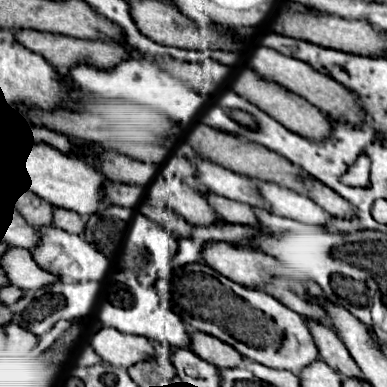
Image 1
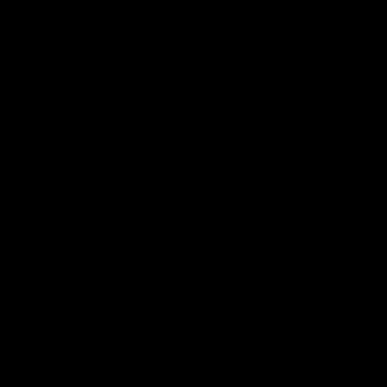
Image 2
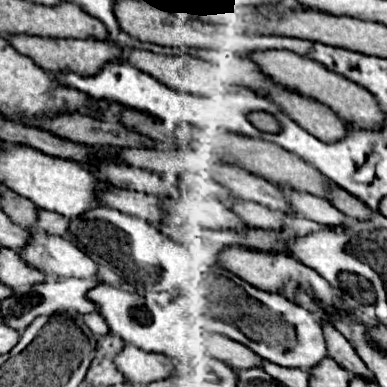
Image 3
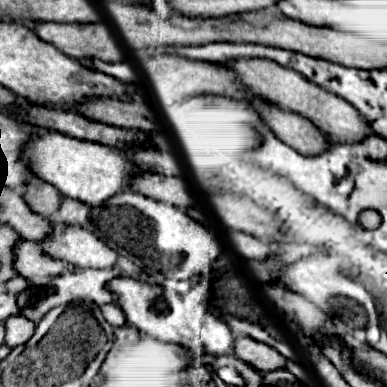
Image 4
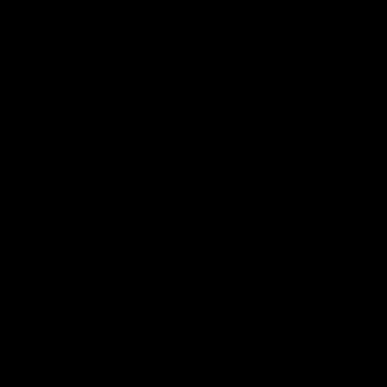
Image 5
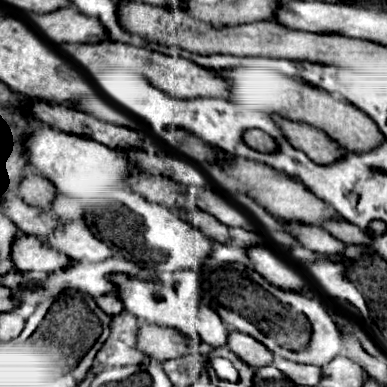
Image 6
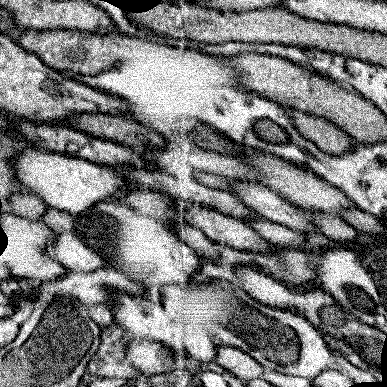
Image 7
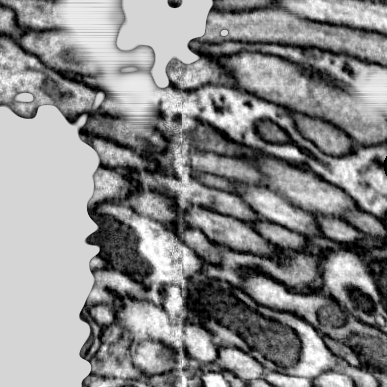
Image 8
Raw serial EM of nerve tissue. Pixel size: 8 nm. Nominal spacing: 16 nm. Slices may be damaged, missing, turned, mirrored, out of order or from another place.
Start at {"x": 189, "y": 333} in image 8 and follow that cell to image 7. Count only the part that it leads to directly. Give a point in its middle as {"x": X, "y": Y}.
{"x": 198, "y": 344}

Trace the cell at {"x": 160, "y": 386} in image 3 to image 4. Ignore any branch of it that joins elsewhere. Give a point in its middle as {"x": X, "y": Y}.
{"x": 180, "y": 386}

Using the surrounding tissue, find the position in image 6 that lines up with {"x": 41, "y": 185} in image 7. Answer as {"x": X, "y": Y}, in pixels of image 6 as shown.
{"x": 56, "y": 169}

